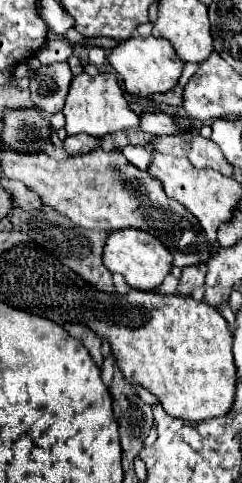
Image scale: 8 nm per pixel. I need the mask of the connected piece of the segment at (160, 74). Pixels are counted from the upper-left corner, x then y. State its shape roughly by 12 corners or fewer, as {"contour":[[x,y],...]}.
{"contour":[[129,38],[109,54],[129,94],[177,86],[185,62],[165,38]]}

